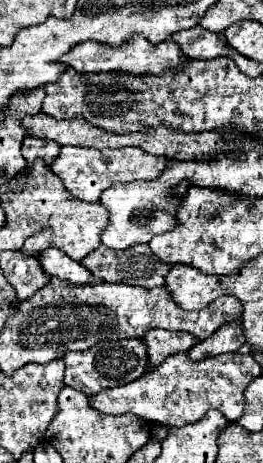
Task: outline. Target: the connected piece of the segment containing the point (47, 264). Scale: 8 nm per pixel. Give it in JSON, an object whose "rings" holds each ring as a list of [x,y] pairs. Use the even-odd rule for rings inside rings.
{"rings":[[[55,247],[43,251],[39,255],[39,259],[41,259],[43,271],[51,277],[67,279],[67,281],[77,283],[77,285],[85,285],[93,277],[91,271],[85,271],[85,267],[79,261],[73,261],[71,257],[67,257],[63,251],[59,251]]]}

